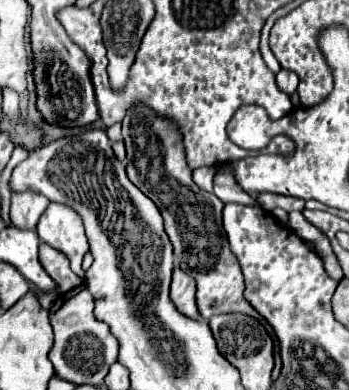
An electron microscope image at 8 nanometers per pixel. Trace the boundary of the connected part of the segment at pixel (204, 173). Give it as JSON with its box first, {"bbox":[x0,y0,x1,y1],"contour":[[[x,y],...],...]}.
{"bbox":[193,166,215,192],"contour":[[[201,166],[201,168],[193,170],[193,178],[197,180],[197,184],[201,184],[209,192],[213,190],[213,176],[215,176],[215,170],[207,168],[207,166]]]}

